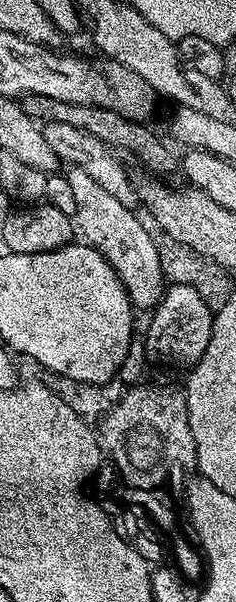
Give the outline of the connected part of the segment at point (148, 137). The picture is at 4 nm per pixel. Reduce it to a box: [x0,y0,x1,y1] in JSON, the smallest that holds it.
[19,94,176,175]

